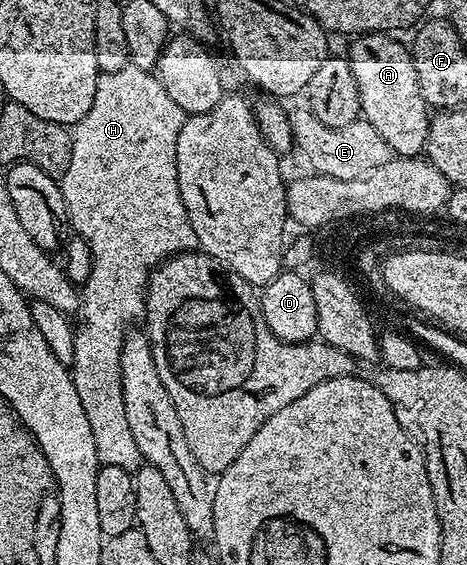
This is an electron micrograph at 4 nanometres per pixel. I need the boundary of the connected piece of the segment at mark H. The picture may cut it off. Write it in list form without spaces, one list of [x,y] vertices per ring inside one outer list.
[[[128,64],[120,67],[120,71],[99,73],[92,111],[73,126],[72,163],[68,163],[68,171],[60,178],[69,228],[83,237],[92,251],[92,275],[88,275],[80,289],[82,322],[77,322],[74,330],[72,376],[84,415],[88,415],[88,427],[92,427],[92,439],[96,439],[96,455],[103,465],[130,469],[140,461],[132,430],[128,428],[128,415],[124,415],[120,351],[128,330],[137,322],[134,320],[146,316],[146,285],[150,275],[167,257],[198,249],[196,231],[188,223],[176,175],[176,139],[187,116],[168,96],[168,91],[164,91],[157,76],[147,69]]]

